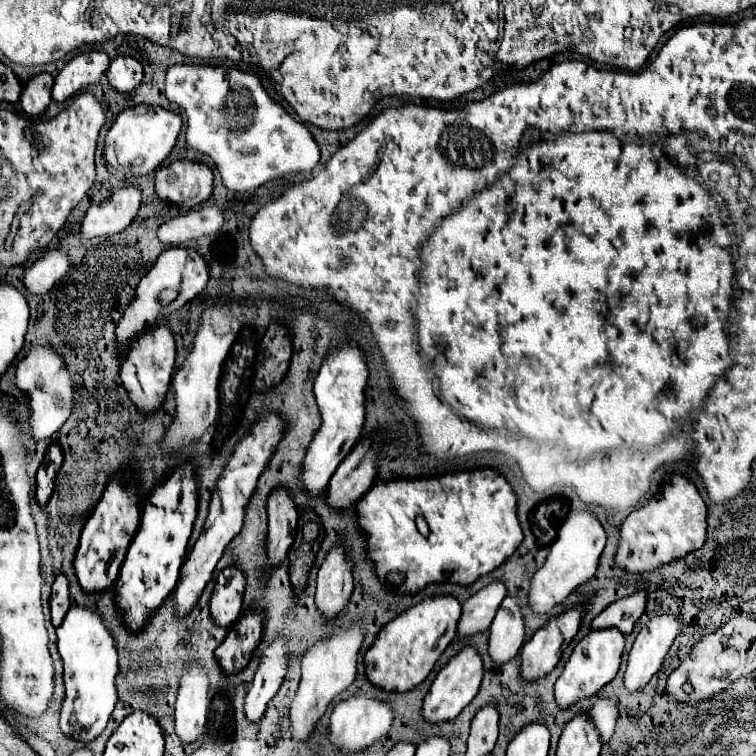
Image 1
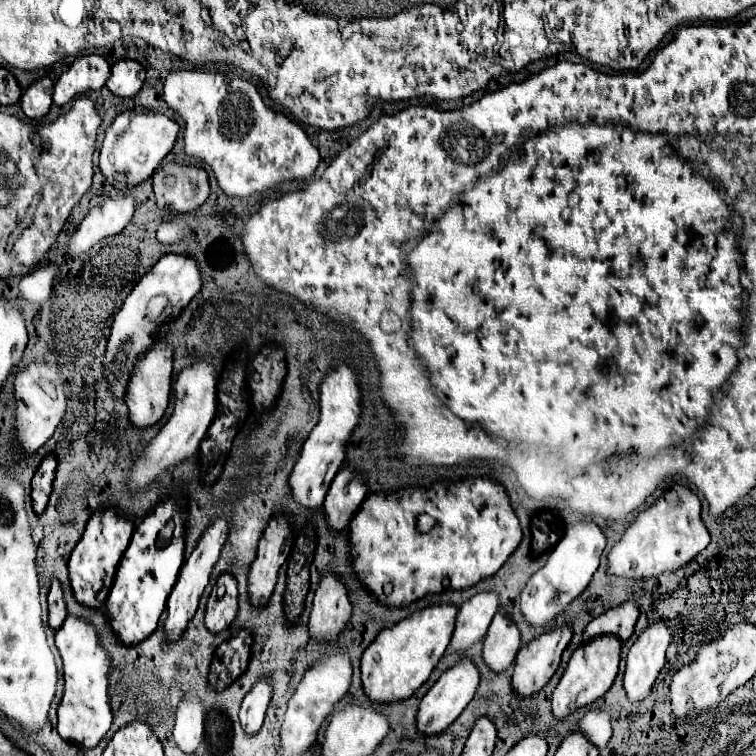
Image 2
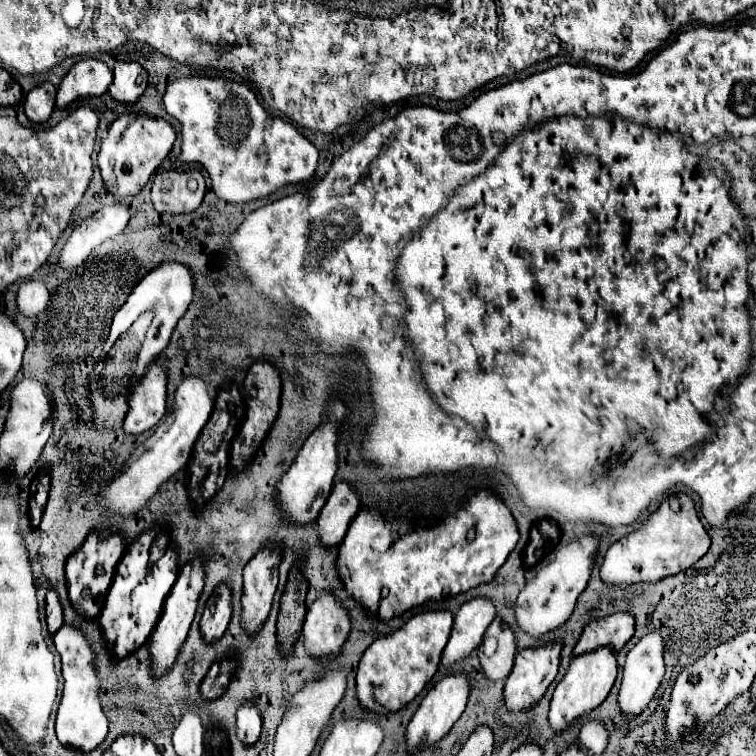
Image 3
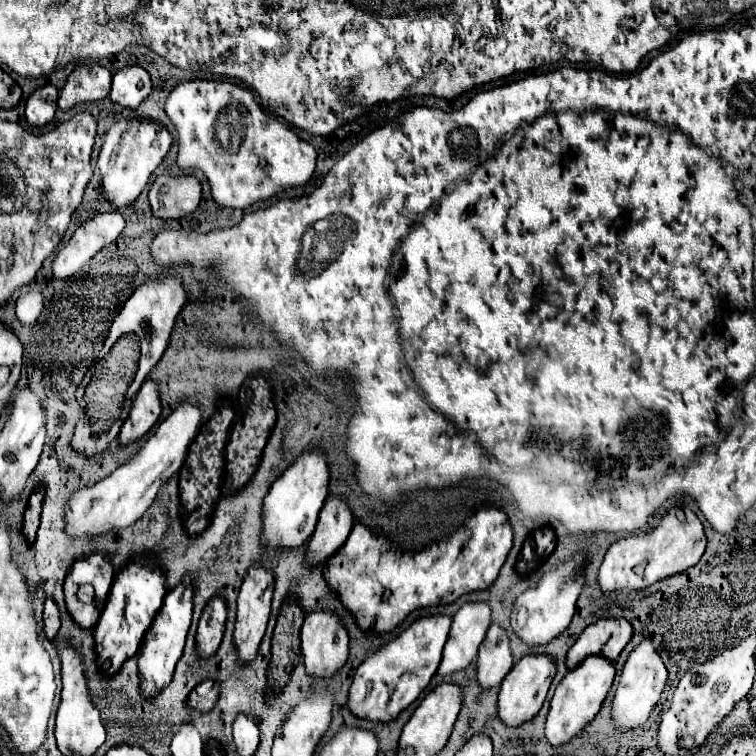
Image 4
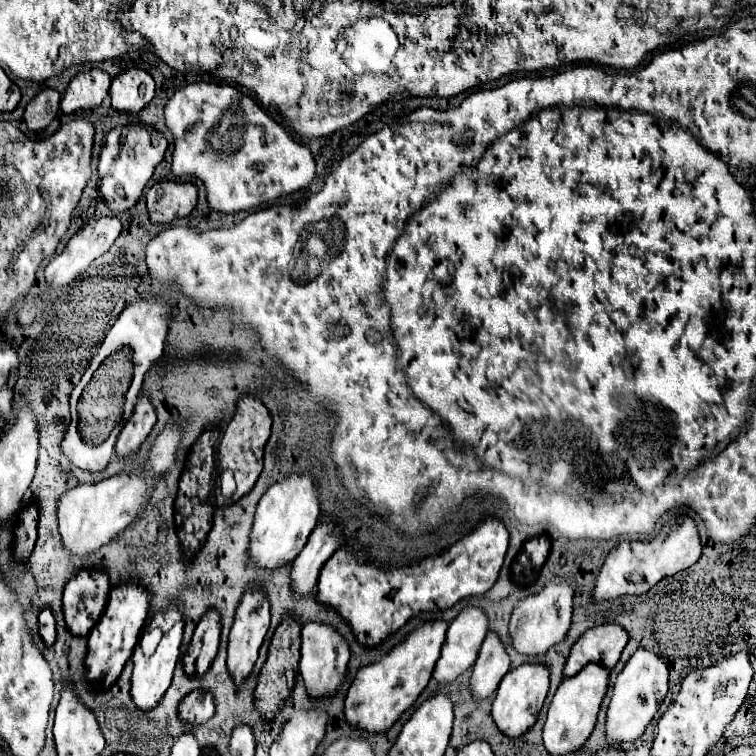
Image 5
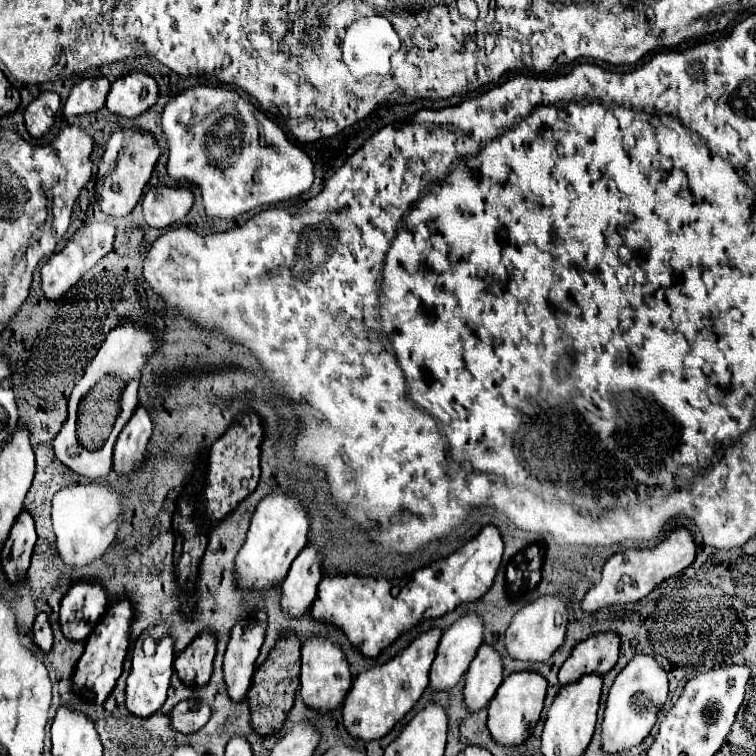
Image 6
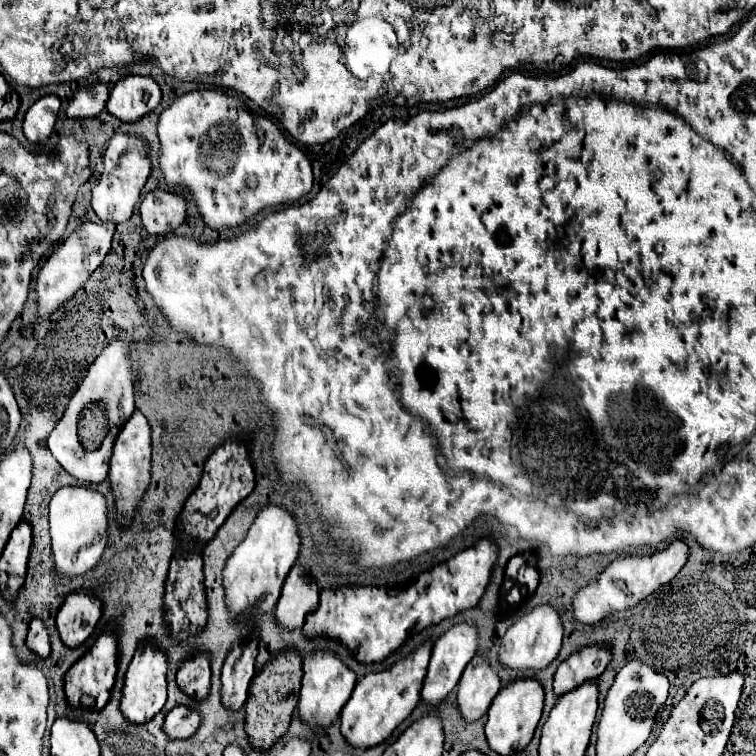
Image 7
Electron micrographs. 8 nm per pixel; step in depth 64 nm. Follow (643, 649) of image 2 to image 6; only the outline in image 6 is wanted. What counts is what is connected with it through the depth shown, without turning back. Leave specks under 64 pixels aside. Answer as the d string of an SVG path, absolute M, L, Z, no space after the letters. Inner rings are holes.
M636 654L626 668L616 676L602 722L602 748L608 754L618 754L640 744L648 732L652 730L660 708L664 706L668 696L668 680L666 670L648 654Z

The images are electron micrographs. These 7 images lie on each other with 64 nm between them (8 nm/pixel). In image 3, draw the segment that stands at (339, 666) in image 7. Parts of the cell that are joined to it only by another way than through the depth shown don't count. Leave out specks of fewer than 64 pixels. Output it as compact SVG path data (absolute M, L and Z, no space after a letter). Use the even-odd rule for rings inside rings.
M332 590L320 594L306 612L304 646L312 656L336 656L348 638L350 616Z

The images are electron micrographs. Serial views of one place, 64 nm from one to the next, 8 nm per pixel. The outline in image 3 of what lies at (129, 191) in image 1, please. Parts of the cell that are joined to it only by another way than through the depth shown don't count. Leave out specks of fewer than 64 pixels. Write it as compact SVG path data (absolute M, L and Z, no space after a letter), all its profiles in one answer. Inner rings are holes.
M116 202L116 204L100 208L98 212L90 214L88 218L84 218L82 224L74 228L74 232L70 234L66 246L60 254L58 262L62 264L62 268L70 270L70 268L76 268L78 264L82 264L96 246L100 246L104 240L120 234L126 228L130 216L132 216L130 206Z

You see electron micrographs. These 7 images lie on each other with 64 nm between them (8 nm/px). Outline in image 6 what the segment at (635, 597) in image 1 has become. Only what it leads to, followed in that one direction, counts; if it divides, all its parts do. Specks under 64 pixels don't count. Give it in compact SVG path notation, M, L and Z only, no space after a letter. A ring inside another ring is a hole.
M614 630L598 632L582 642L578 642L570 654L570 658L562 664L558 680L560 684L576 682L580 676L588 672L606 674L614 668L620 656L620 636Z

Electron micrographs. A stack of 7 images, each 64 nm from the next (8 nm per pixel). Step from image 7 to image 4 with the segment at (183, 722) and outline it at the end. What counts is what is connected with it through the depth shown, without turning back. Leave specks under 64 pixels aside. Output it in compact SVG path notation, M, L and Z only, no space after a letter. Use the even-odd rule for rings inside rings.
M204 680L200 682L194 690L192 690L192 696L188 698L188 704L192 704L192 708L196 710L202 710L202 712L208 712L212 710L212 706L216 704L218 700L218 694L220 694L220 684L216 680Z

